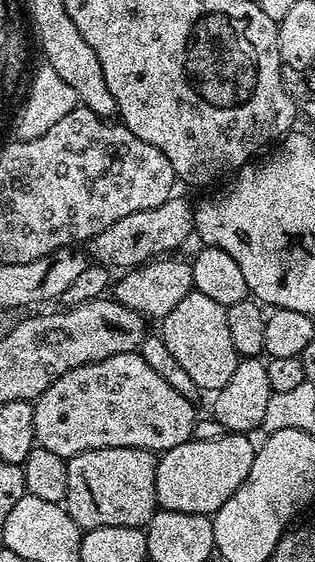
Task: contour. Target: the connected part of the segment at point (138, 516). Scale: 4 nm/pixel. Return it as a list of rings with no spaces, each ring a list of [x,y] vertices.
[[[112,447],[78,453],[67,460],[68,495],[64,507],[78,528],[136,527],[149,525],[160,506],[156,495],[155,454],[148,449]]]

